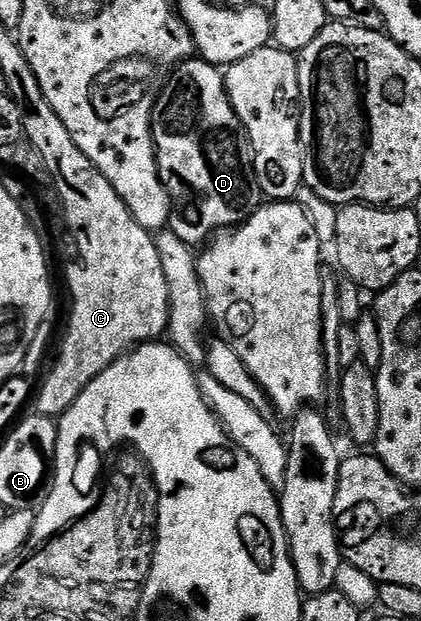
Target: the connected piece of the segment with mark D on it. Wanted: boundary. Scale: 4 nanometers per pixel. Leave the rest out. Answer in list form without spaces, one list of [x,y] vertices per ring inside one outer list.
[[[192,57],[172,71],[153,105],[151,136],[155,142],[159,176],[171,194],[173,210],[169,229],[177,233],[181,241],[206,244],[215,232],[238,227],[263,206],[265,196],[255,176],[255,156],[251,153],[247,130],[227,95],[224,72],[216,64],[207,63],[202,57]]]

